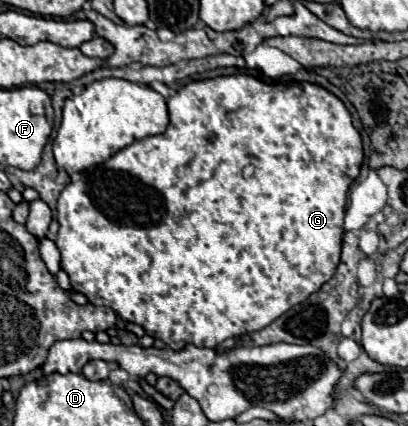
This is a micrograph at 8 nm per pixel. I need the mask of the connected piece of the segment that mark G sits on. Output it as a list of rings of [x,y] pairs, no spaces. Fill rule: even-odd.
[[[250,74],[190,82],[168,98],[168,114],[170,124],[164,134],[150,136],[122,148],[108,162],[84,170],[78,182],[72,182],[62,190],[56,212],[60,222],[56,246],[62,254],[62,270],[70,276],[72,288],[84,294],[88,302],[112,308],[122,320],[142,326],[148,336],[160,338],[172,350],[182,350],[186,344],[218,348],[228,338],[266,328],[332,278],[340,262],[348,190],[360,176],[360,164],[364,160],[362,138],[352,126],[350,112],[342,100],[326,88],[310,82],[268,84]]]

